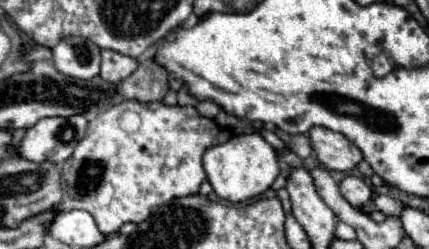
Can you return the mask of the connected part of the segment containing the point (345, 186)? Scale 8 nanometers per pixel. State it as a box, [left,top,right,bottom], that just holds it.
[339,175,371,207]

